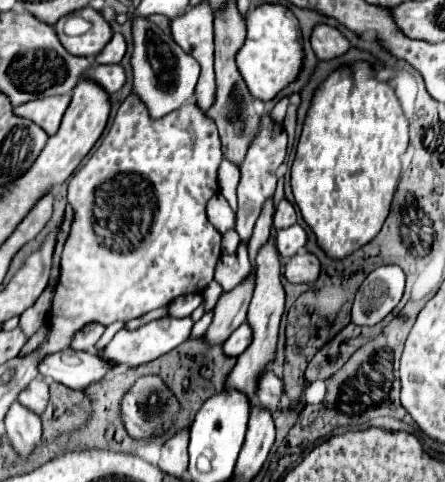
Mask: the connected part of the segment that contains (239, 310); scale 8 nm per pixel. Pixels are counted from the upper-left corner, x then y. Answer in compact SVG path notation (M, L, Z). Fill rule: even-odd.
M254 274L232 292L224 292L214 308L214 318L204 338L208 344L224 344L228 336L246 320L248 304L254 292Z

